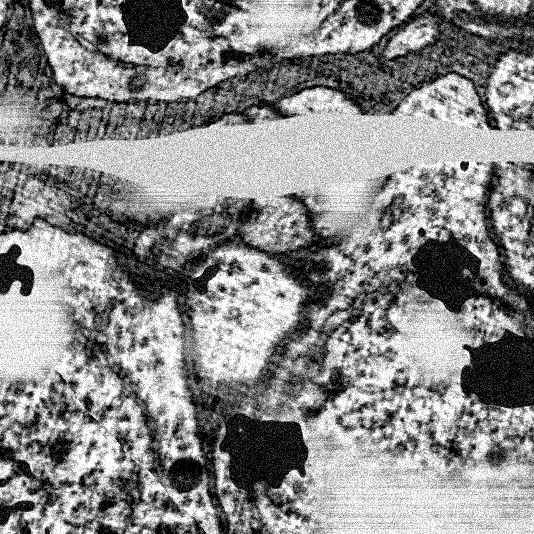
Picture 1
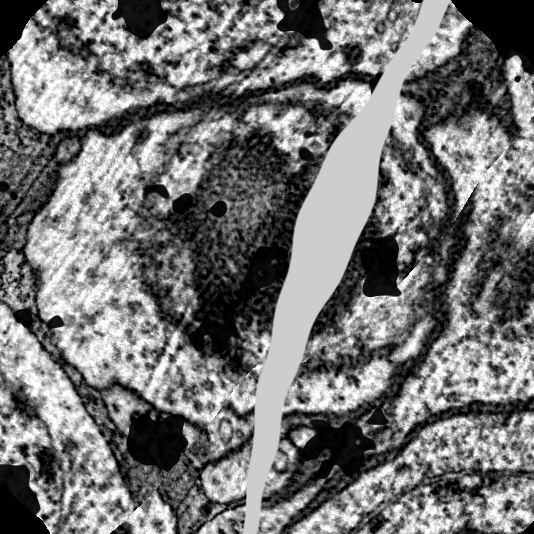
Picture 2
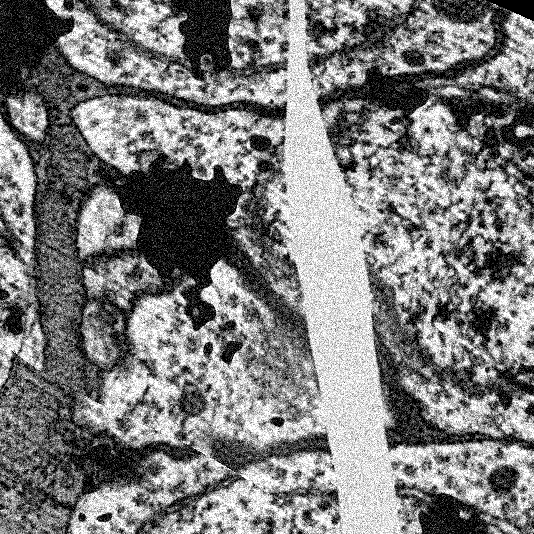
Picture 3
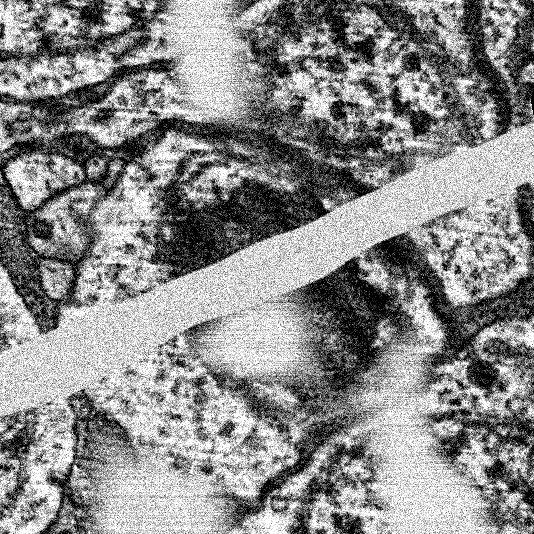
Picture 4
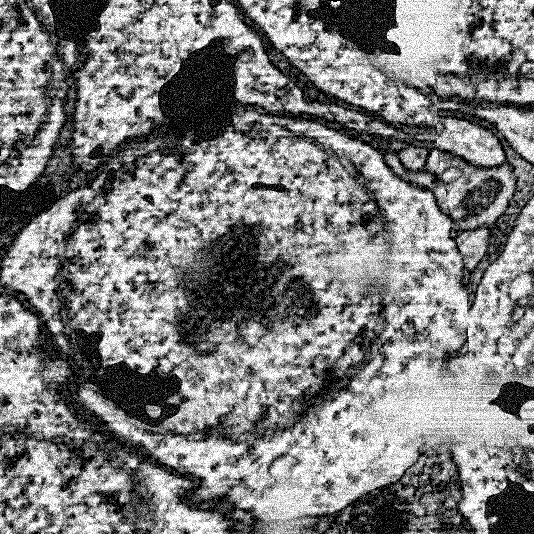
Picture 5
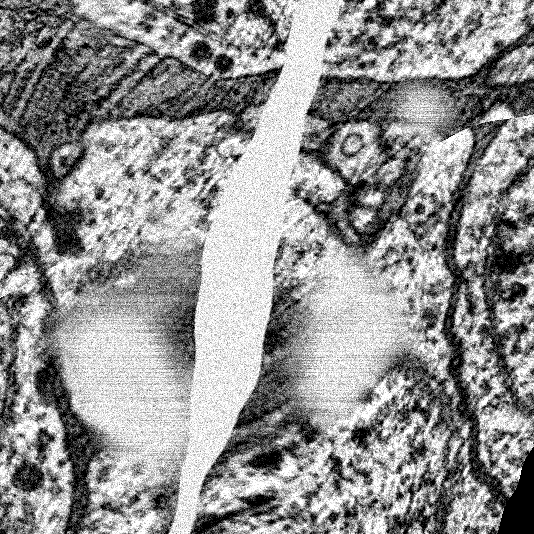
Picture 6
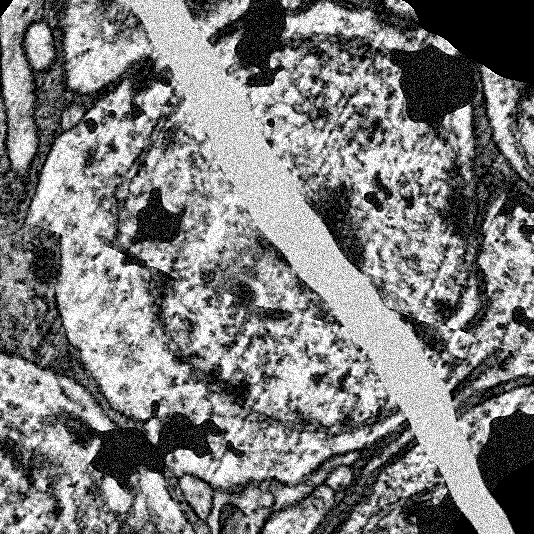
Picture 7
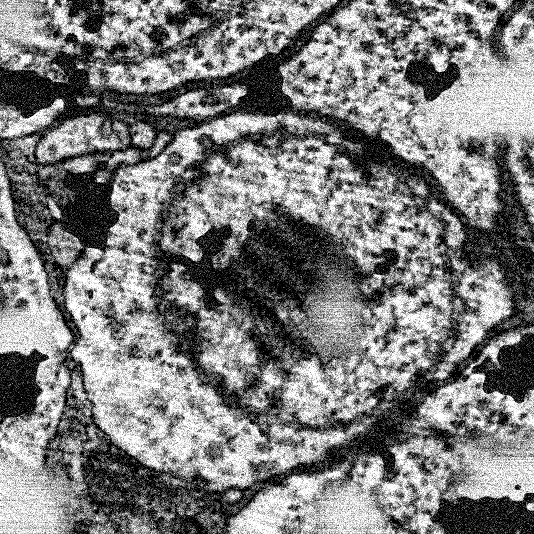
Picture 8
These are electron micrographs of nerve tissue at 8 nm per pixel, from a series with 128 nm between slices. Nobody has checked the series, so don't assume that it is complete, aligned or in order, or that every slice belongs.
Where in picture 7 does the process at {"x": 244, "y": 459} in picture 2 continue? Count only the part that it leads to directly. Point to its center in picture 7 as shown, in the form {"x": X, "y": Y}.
{"x": 292, "y": 526}

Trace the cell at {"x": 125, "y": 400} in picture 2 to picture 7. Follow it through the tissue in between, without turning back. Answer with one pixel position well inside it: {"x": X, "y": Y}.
{"x": 197, "y": 494}

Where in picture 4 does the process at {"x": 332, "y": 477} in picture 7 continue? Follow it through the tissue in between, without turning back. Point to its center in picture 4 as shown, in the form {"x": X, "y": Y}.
{"x": 96, "y": 169}

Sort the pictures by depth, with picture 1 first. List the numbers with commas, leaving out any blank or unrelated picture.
1, 3, 6, 4, 2, 8, 5, 7

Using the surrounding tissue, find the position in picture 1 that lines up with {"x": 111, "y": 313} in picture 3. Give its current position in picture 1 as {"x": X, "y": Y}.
{"x": 260, "y": 204}

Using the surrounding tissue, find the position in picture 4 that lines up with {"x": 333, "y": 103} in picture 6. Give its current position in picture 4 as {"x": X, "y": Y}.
{"x": 34, "y": 278}

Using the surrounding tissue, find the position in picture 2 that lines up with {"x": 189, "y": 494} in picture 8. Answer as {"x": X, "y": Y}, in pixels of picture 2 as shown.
{"x": 37, "y": 165}

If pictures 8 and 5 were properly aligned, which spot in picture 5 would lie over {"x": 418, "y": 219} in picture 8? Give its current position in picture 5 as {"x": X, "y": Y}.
{"x": 126, "y": 203}

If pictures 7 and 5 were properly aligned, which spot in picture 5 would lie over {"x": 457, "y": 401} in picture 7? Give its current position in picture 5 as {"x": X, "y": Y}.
{"x": 323, "y": 107}

